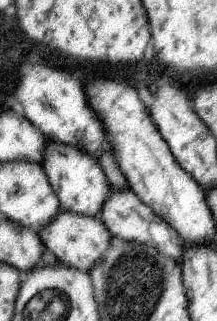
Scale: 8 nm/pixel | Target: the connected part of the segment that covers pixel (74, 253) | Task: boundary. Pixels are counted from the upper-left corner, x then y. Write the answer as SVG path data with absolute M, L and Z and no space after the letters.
M60 207L58 217L54 217L54 221L50 221L50 225L44 225L38 231L38 237L42 241L42 245L56 255L58 263L64 263L68 267L80 269L90 273L92 269L98 267L98 263L102 263L102 257L106 255L108 247L110 247L110 231L104 227L104 223L96 217L88 217L88 215L80 215L80 213L72 213Z

